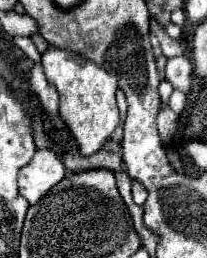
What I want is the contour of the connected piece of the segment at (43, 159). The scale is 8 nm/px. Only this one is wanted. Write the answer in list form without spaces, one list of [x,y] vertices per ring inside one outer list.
[[[37,150],[27,166],[19,170],[19,194],[37,204],[65,176],[65,166],[51,150]]]

